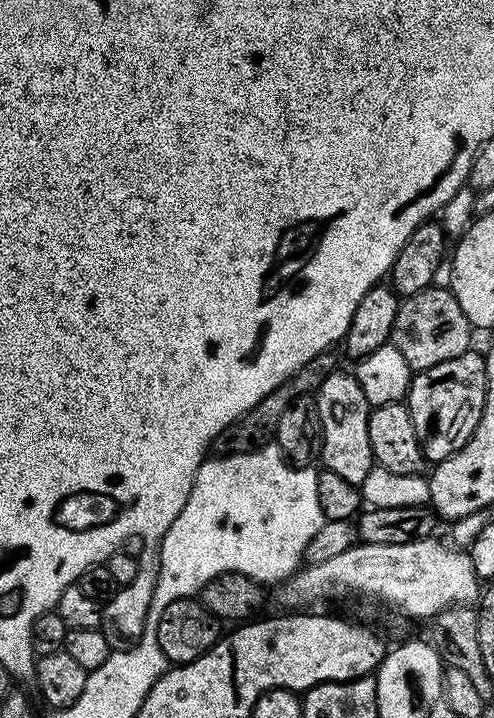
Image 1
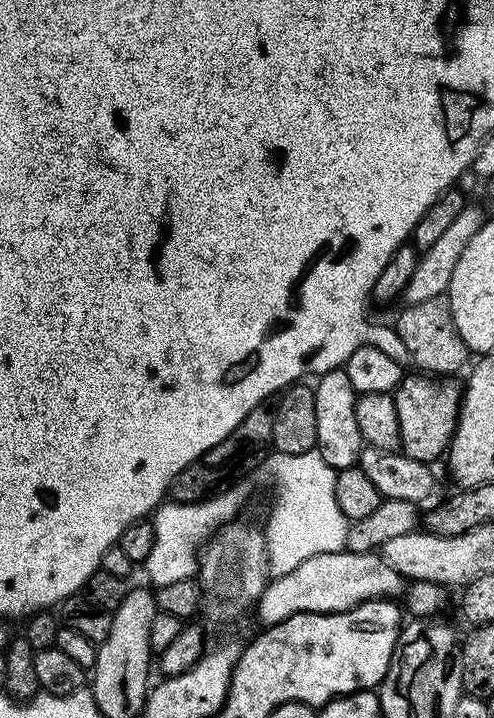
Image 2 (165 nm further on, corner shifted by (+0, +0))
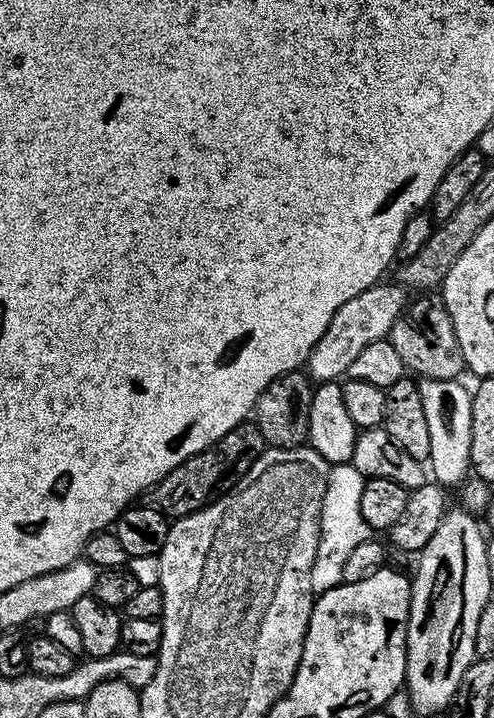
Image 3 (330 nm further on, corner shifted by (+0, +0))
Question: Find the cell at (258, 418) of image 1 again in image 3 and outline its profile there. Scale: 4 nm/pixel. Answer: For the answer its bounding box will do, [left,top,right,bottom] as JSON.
[151,422,265,518]

